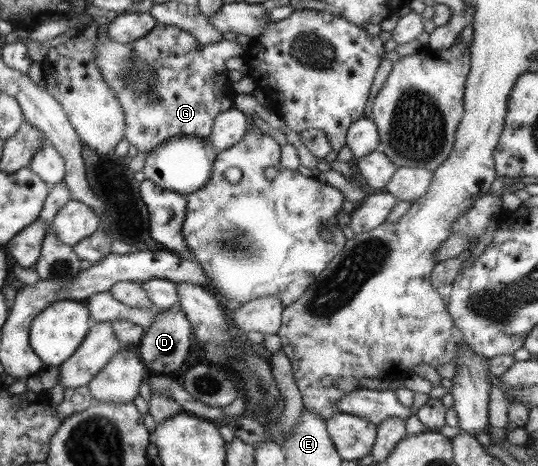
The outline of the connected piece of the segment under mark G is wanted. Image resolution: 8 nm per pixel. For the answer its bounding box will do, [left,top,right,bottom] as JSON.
[94,24,242,153]

